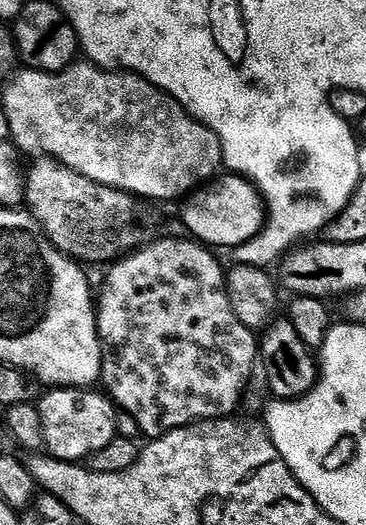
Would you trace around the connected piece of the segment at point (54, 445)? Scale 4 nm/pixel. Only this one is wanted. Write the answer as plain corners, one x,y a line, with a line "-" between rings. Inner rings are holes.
53,388
38,400
36,407
48,457
81,464
118,437
118,411
104,393
96,394
95,391
93,388

